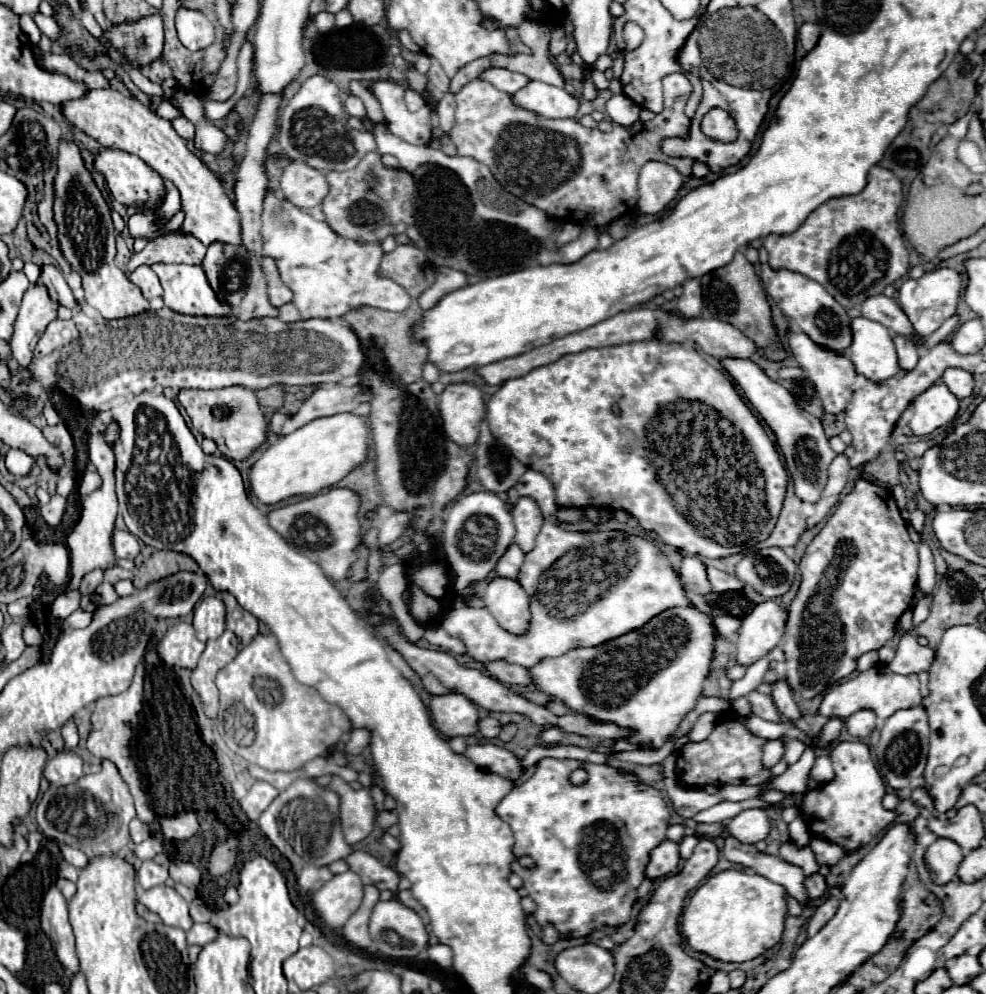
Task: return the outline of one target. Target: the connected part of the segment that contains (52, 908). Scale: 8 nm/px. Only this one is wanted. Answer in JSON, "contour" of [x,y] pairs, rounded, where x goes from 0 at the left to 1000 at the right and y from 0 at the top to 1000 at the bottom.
{"contour":[[[56,891],[46,899],[44,913],[42,913],[42,934],[50,942],[56,954],[58,966],[70,978],[70,982],[80,980],[82,974],[80,974],[80,964],[76,956],[76,942],[70,930],[68,905]]]}

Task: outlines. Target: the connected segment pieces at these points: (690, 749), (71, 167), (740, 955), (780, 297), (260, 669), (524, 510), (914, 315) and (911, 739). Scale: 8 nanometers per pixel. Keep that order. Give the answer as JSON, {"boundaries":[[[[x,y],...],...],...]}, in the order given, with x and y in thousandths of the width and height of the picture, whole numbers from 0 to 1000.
{"boundaries":[[[[747,726],[727,728],[717,744],[709,748],[697,748],[691,753],[687,761],[687,781],[695,791],[701,793],[752,789],[752,783],[758,785],[756,789],[774,787],[782,783],[782,779],[780,775],[772,773],[772,748],[776,748],[774,742],[756,736],[756,732],[752,732],[752,728]]],[[[60,141],[60,151],[58,151],[58,175],[54,181],[54,189],[56,189],[56,199],[54,199],[54,219],[58,225],[58,241],[60,241],[60,249],[64,254],[64,260],[72,266],[74,272],[80,274],[82,282],[84,282],[84,292],[86,292],[86,304],[96,310],[106,322],[115,322],[115,320],[125,320],[125,318],[137,318],[143,316],[147,312],[151,312],[151,304],[143,298],[143,292],[119,270],[117,266],[117,229],[115,229],[115,221],[113,221],[113,209],[109,205],[109,201],[104,199],[102,191],[98,189],[92,173],[86,169],[86,163],[82,159],[80,147],[72,141]]],[[[735,875],[705,895],[691,920],[691,940],[701,956],[731,968],[758,968],[782,956],[794,940],[796,893],[766,877]]],[[[772,247],[769,251],[772,270],[772,282],[782,302],[794,312],[794,316],[812,330],[812,334],[820,334],[829,346],[841,346],[841,350],[849,350],[849,354],[857,354],[857,350],[863,346],[863,334],[861,334],[861,318],[855,308],[827,282],[818,280],[808,274],[799,271],[785,272],[780,268],[778,254]]],[[[261,638],[251,650],[242,654],[242,658],[222,674],[220,678],[220,692],[222,692],[222,718],[220,718],[220,734],[228,748],[246,765],[265,771],[275,777],[295,777],[305,775],[305,771],[322,761],[332,761],[336,753],[344,746],[348,736],[354,736],[352,720],[340,710],[326,704],[319,692],[303,688],[291,664],[285,658],[285,652],[279,640]]],[[[528,499],[524,507],[520,509],[520,525],[524,531],[522,547],[528,547],[532,555],[537,555],[543,547],[543,539],[551,529],[551,517],[545,509],[545,505],[537,499]]],[[[948,270],[942,276],[936,276],[930,282],[924,282],[924,280],[918,282],[916,288],[912,290],[910,304],[912,304],[914,312],[920,316],[922,324],[926,326],[928,336],[932,340],[940,340],[960,320],[965,320],[969,316],[973,296],[975,296],[975,280],[973,280],[973,276],[969,272],[965,272],[965,270]]],[[[922,712],[922,714],[910,714],[902,724],[898,724],[894,734],[894,744],[887,753],[887,771],[896,785],[906,793],[914,795],[918,791],[924,791],[928,785],[936,781],[938,767],[940,767],[940,755],[942,755],[942,726],[938,712]]]]}

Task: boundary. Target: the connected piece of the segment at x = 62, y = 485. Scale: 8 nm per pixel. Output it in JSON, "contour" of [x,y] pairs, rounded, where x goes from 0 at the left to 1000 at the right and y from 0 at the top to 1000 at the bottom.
{"contour":[[[70,477],[70,479],[64,479],[60,485],[58,485],[58,497],[60,499],[70,499],[72,495],[74,495],[74,491],[76,491],[76,479],[74,477]]]}

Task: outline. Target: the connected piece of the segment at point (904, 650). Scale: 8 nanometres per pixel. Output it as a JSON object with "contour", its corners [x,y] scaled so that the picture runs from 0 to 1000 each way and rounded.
{"contour":[[[919,614],[912,623],[914,632],[918,638],[914,640],[914,646],[910,648],[908,662],[902,666],[902,672],[910,678],[932,678],[940,676],[948,664],[948,656],[942,650],[934,650],[930,642],[924,638],[925,615]]]}

